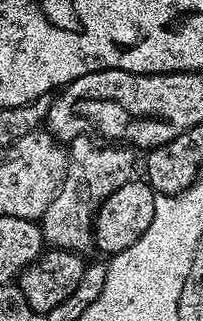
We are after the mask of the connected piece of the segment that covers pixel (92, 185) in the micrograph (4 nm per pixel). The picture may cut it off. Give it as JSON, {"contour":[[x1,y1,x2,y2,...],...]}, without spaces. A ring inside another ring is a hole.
{"contour":[[82,136,68,143,69,163,65,169,65,179,47,212,39,219,41,234,50,247,70,250,82,256,94,249,93,218,98,208,123,184,134,181,133,154,124,150,121,144,98,144,92,137]]}

